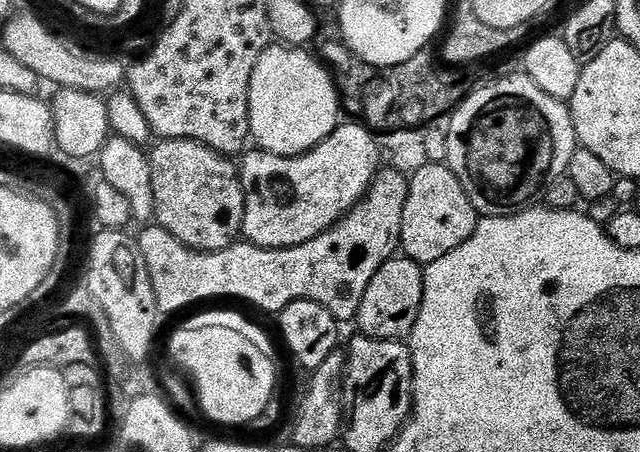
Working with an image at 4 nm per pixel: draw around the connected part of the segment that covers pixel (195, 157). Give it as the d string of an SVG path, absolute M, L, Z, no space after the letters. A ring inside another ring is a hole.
M173 138L159 140L150 149L149 159L153 174L154 219L158 227L198 252L225 250L240 239L245 218L245 192L243 177L232 157L196 140Z

